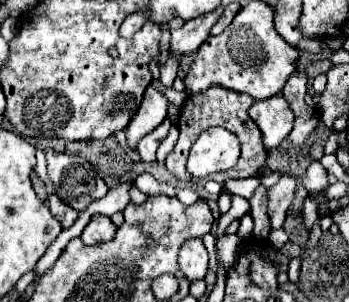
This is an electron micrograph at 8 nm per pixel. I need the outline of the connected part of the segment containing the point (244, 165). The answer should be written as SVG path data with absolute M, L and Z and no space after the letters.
M208 88L206 92L200 92L200 96L192 96L184 102L180 118L178 118L178 128L180 128L180 138L172 152L165 160L165 166L168 171L183 181L192 180L192 176L186 170L186 162L191 146L196 142L198 134L204 132L210 126L224 126L226 130L234 132L240 140L242 146L242 156L236 164L234 170L228 172L220 172L214 174L212 180L218 180L220 184L226 182L226 178L250 178L250 176L258 176L262 166L266 164L268 158L268 150L262 144L262 136L260 136L260 128L256 128L256 124L252 122L252 118L248 116L248 108L254 104L252 96L242 94L242 92L228 92L226 88Z

